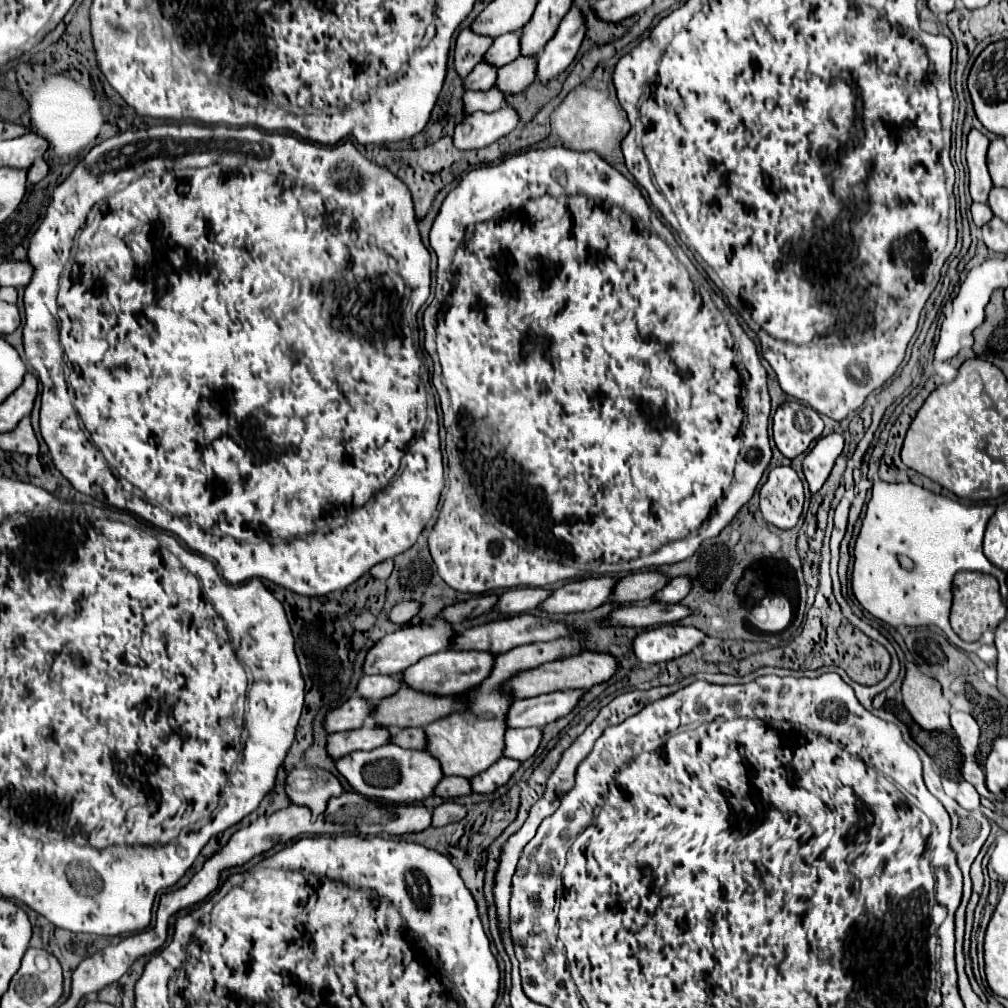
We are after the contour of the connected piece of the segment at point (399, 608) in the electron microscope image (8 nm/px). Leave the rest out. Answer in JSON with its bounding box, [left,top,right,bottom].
[390,600,422,624]

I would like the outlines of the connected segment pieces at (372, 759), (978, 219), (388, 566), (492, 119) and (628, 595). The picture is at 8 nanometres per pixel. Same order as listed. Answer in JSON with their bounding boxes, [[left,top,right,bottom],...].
[[336,744,444,804],[970,202,994,226],[370,560,394,580],[454,106,520,150],[612,570,670,604]]

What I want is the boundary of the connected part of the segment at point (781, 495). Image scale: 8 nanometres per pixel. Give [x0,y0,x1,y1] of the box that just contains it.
[760,466,804,528]

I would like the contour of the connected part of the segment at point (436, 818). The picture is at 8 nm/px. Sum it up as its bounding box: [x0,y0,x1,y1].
[432,802,466,826]

